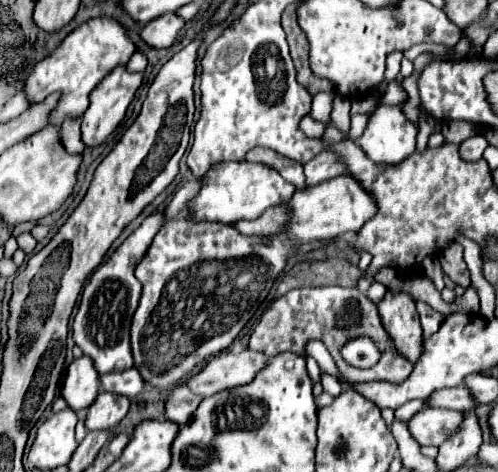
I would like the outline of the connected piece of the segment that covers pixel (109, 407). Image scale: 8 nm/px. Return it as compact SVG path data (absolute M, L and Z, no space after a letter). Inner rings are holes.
M100 393L96 401L88 407L86 429L108 431L114 429L128 413L130 399L118 393Z

